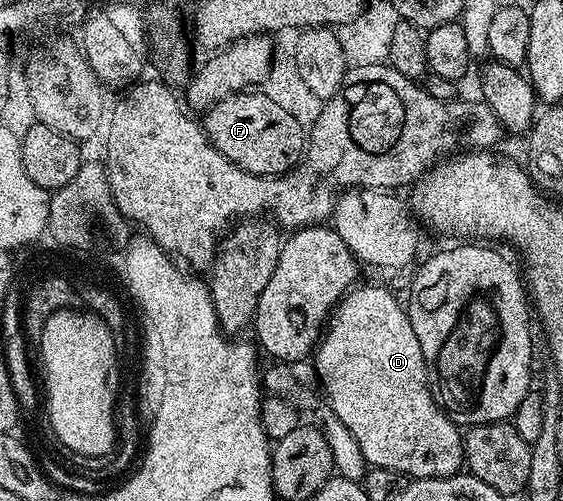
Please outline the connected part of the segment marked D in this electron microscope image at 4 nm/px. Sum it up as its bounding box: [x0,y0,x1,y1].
[314,285,464,479]

